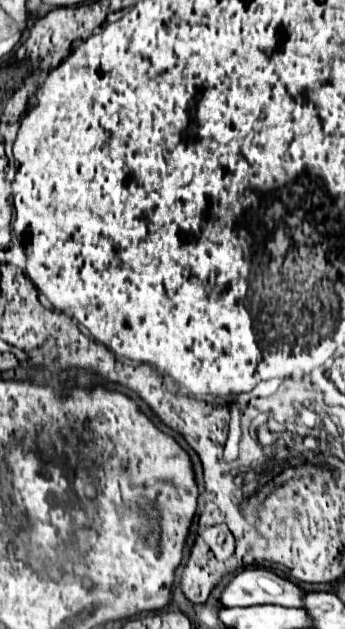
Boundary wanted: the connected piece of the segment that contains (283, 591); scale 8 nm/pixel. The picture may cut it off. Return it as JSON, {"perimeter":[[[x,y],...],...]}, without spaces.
{"perimeter":[[[247,567],[239,571],[233,581],[223,589],[221,603],[225,607],[251,607],[251,605],[283,605],[303,607],[305,589],[287,577],[279,577],[263,567]]]}

